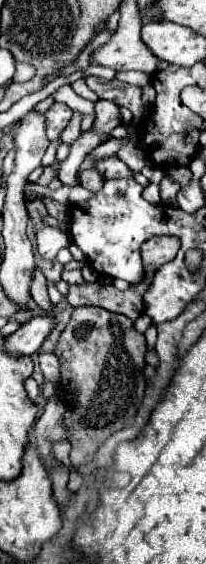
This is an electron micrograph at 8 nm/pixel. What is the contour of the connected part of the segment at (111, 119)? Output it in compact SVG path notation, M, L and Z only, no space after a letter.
M100 99L96 103L96 123L92 125L90 131L96 131L100 135L110 135L110 131L114 127L122 125L122 117L118 111L118 105L114 105L112 101L104 101Z

